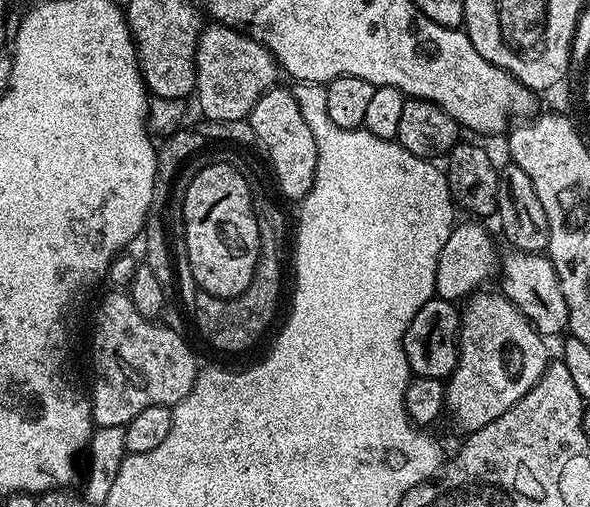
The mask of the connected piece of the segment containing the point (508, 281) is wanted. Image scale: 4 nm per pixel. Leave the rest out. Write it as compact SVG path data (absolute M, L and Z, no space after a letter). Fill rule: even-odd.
M532 251L508 252L510 255L500 260L499 280L500 290L506 299L510 299L515 306L533 322L533 328L546 337L564 332L569 326L569 310L567 301L563 301L563 289L559 277L553 268L553 262L544 254Z

